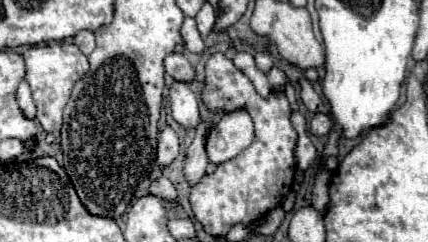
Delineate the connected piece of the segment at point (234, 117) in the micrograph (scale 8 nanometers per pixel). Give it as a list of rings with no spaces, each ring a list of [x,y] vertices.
[[[245,109],[229,111],[207,137],[207,155],[213,163],[223,163],[247,149],[255,139],[253,119]]]

